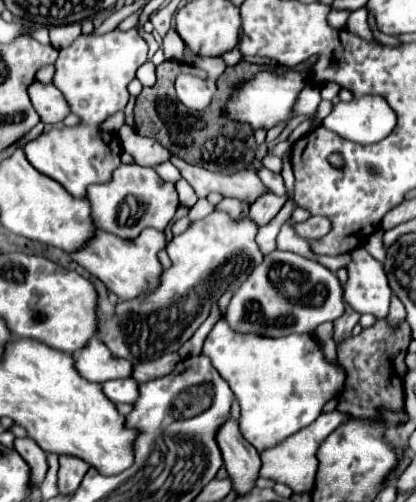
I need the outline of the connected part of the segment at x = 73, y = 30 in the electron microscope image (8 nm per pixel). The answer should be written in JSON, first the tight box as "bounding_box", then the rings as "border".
{"bounding_box":[49,24,82,48],"border":[[[63,24],[49,28],[51,44],[55,48],[70,46],[70,42],[74,42],[80,34],[82,34],[82,26],[80,24]]]}

